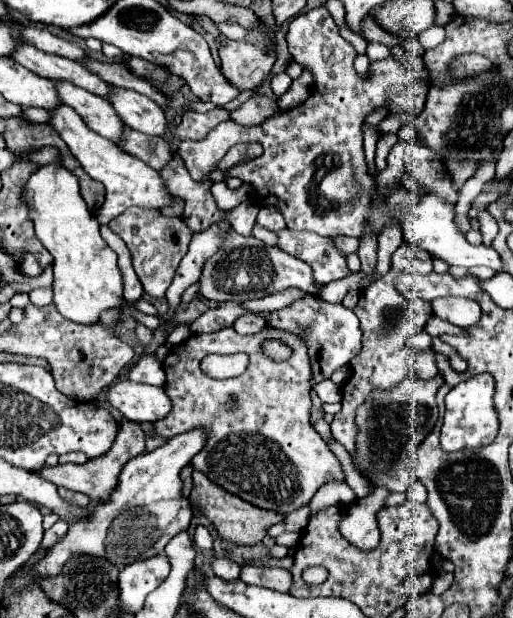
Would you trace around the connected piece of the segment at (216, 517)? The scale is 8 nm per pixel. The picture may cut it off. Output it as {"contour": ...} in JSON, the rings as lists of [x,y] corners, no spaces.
{"contour":[[[193,471],[193,491],[191,491],[189,501],[195,503],[195,505],[199,505],[203,509],[203,515],[209,517],[211,523],[217,527],[219,535],[225,541],[231,541],[231,543],[241,543],[241,545],[259,543],[267,535],[267,529],[273,523],[283,521],[283,515],[259,509],[255,505],[249,505],[247,501],[243,501],[243,499],[227,493],[223,487],[211,483],[211,479],[205,473],[199,473],[199,471]]]}

